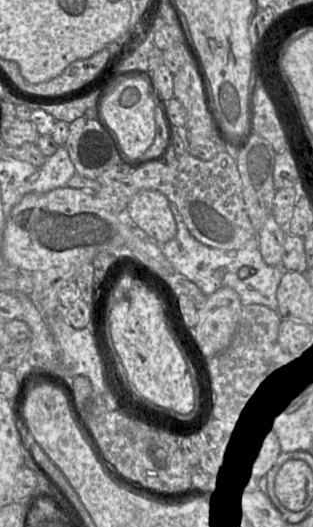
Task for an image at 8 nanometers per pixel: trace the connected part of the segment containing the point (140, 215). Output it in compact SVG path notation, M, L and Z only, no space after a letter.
M159 191L136 194L127 206L133 224L157 244L164 244L177 233L177 224L169 200Z

